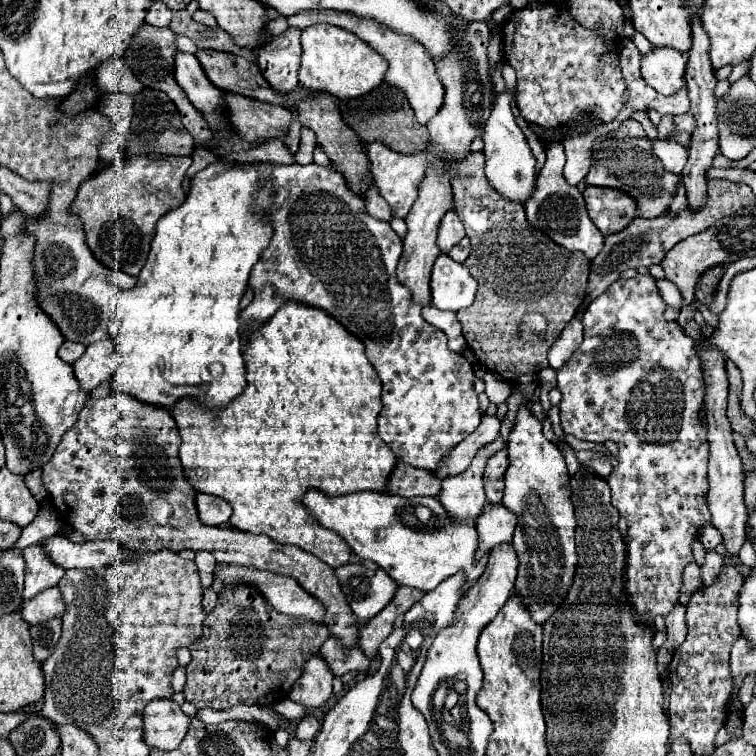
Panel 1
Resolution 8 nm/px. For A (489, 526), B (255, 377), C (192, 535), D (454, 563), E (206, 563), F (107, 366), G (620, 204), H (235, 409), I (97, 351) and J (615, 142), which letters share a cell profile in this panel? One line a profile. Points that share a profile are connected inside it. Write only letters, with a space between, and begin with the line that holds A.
A
B H
C
D
E
F I
G
J

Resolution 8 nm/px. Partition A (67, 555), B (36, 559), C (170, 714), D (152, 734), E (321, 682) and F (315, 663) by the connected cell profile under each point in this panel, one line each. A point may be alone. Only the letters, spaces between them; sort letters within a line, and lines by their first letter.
A
B
C D
E F

